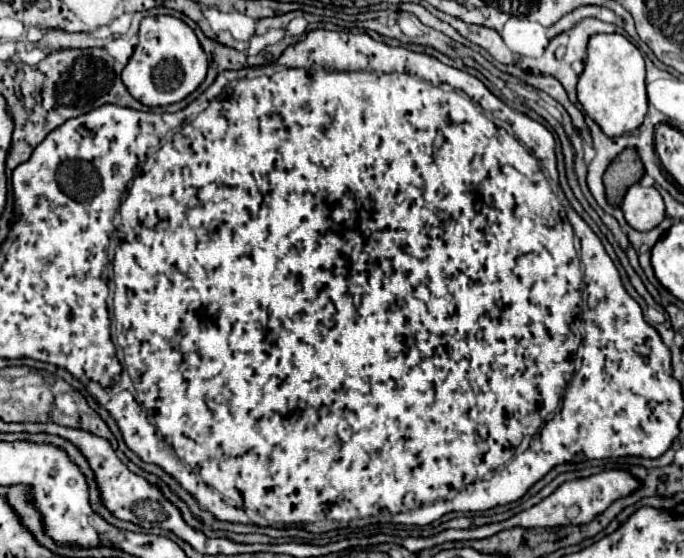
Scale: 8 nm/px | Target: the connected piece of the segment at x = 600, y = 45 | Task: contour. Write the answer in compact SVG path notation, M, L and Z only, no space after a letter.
M594 34L588 40L588 58L584 62L584 72L578 80L578 102L584 112L602 128L608 136L620 136L624 132L636 130L646 112L646 84L644 84L644 58L640 50L622 34Z

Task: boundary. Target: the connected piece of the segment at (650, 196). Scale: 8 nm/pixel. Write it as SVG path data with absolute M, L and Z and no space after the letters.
M640 182L626 192L622 200L622 210L626 222L640 232L652 230L666 218L666 208L660 192L654 186L646 188Z

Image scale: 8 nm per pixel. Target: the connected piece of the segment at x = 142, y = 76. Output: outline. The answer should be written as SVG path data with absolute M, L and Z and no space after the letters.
M156 16L140 22L138 44L122 70L122 82L138 102L146 106L168 106L192 94L204 82L206 70L206 54L192 28L178 18Z

